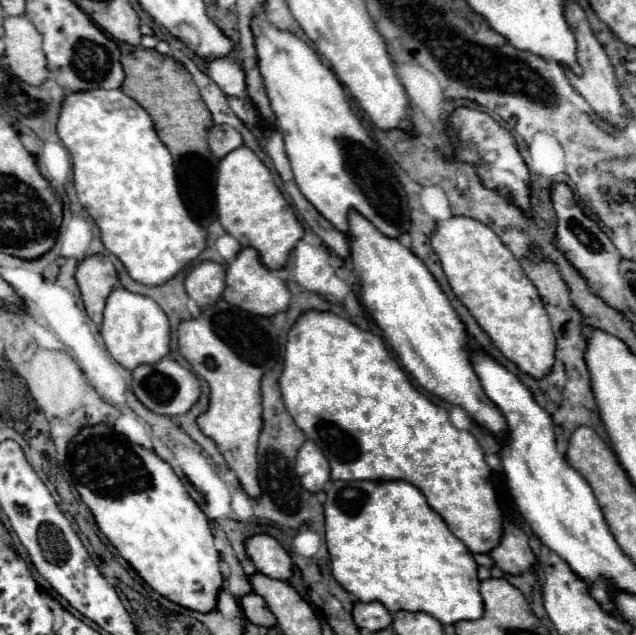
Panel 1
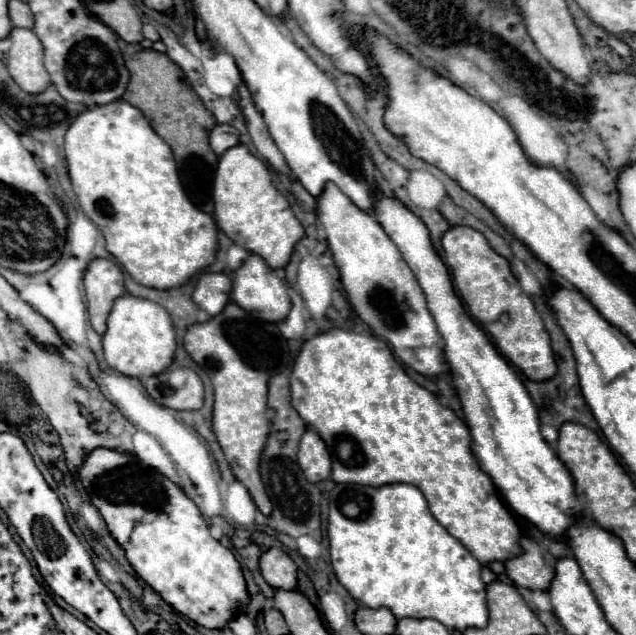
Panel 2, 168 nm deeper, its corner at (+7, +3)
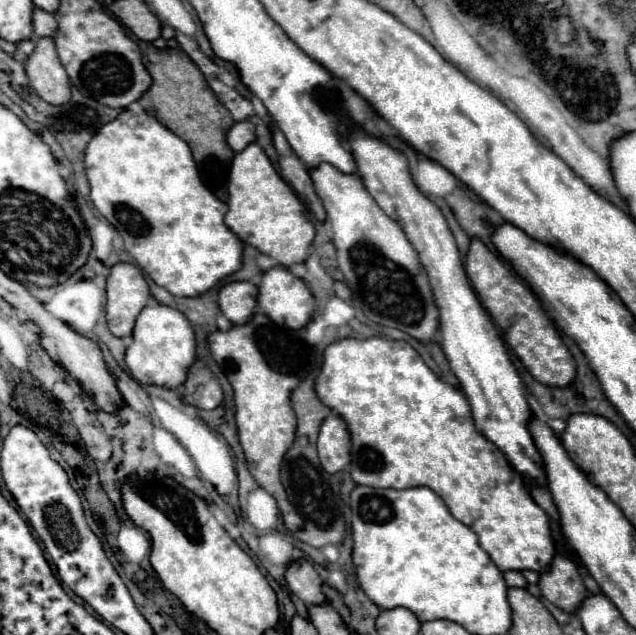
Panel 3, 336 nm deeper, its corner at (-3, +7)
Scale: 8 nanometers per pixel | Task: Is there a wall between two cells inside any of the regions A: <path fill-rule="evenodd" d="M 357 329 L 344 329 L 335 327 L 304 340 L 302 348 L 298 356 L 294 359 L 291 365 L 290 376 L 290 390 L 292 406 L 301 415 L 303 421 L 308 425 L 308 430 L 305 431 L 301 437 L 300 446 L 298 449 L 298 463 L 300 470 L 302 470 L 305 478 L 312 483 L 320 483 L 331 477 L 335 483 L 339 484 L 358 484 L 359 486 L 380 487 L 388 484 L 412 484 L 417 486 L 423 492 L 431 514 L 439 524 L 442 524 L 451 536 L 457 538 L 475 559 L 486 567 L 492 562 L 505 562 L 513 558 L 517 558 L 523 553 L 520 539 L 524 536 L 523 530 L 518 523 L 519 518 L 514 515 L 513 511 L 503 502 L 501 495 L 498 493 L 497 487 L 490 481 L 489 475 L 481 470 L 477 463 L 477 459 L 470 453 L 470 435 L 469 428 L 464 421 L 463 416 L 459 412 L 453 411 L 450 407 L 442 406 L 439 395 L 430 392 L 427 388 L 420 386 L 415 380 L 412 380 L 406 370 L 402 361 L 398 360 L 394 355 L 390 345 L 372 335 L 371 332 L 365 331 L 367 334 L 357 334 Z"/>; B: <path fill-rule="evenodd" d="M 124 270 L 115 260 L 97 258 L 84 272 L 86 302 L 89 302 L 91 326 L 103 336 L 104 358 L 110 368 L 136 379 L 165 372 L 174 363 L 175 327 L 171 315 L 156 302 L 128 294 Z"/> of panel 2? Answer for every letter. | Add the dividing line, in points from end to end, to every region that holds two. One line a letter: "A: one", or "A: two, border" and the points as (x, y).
A: two, border (308, 429), (311, 428), (316, 432), (329, 452), (331, 457), (330, 476)
B: two, border (127, 293), (121, 295), (112, 304), (106, 318), (106, 330), (103, 335)

